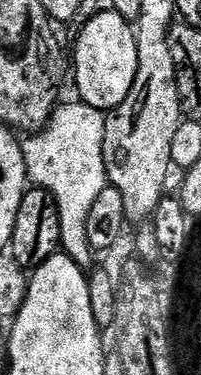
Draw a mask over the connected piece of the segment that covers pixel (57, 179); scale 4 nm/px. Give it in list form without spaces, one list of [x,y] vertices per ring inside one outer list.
[[[81,102],[59,103],[45,128],[35,131],[22,144],[22,153],[26,162],[26,175],[31,185],[46,188],[56,198],[60,210],[60,228],[62,230],[61,251],[70,256],[84,270],[95,267],[96,253],[88,242],[88,214],[96,203],[100,190],[108,186],[106,167],[104,166],[104,130],[107,113]]]

